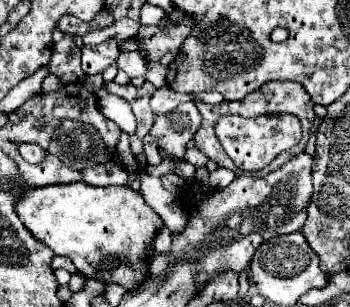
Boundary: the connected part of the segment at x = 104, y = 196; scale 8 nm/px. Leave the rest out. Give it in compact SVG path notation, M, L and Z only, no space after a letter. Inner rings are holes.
M82 181L64 187L36 187L20 199L20 203L16 203L16 213L38 241L48 245L56 255L68 257L76 271L80 271L86 279L98 279L104 287L116 283L126 291L134 291L146 281L150 271L148 245L154 243L158 229L164 225L160 215L156 215L156 211L152 211L144 197L132 187L90 187Z

